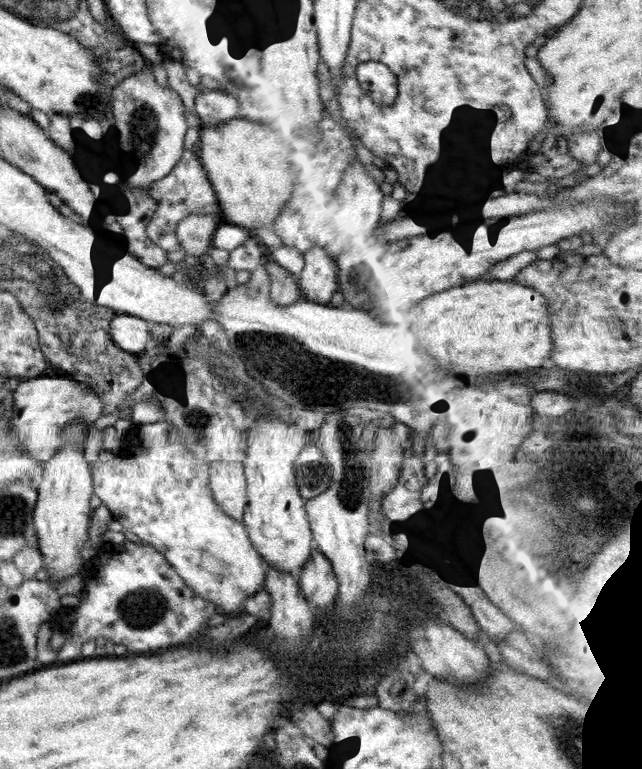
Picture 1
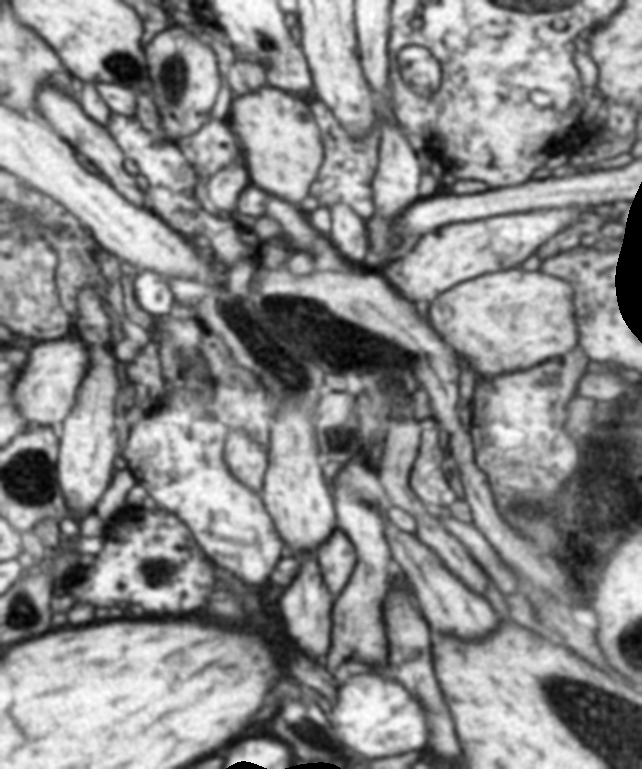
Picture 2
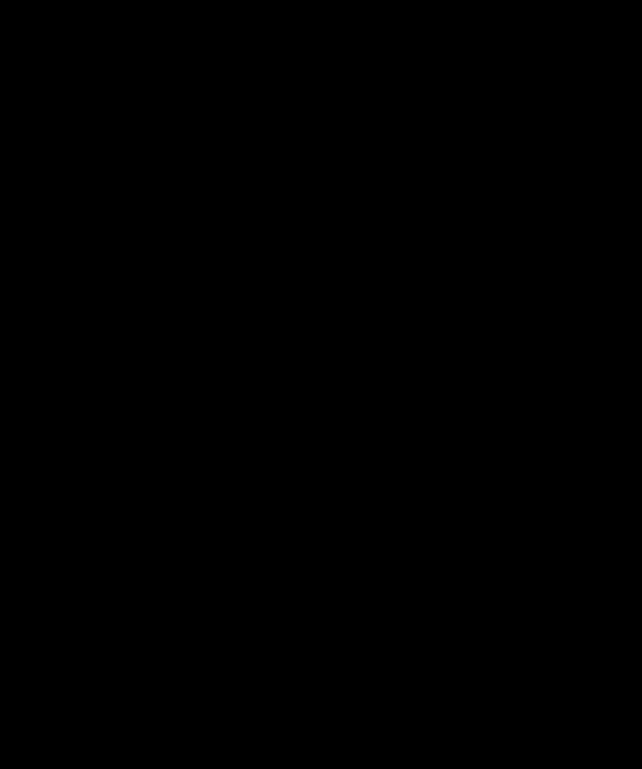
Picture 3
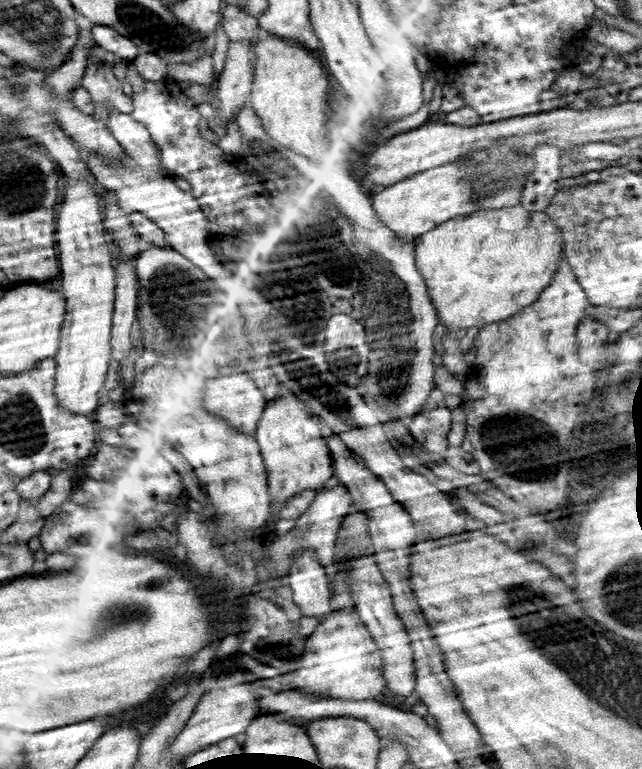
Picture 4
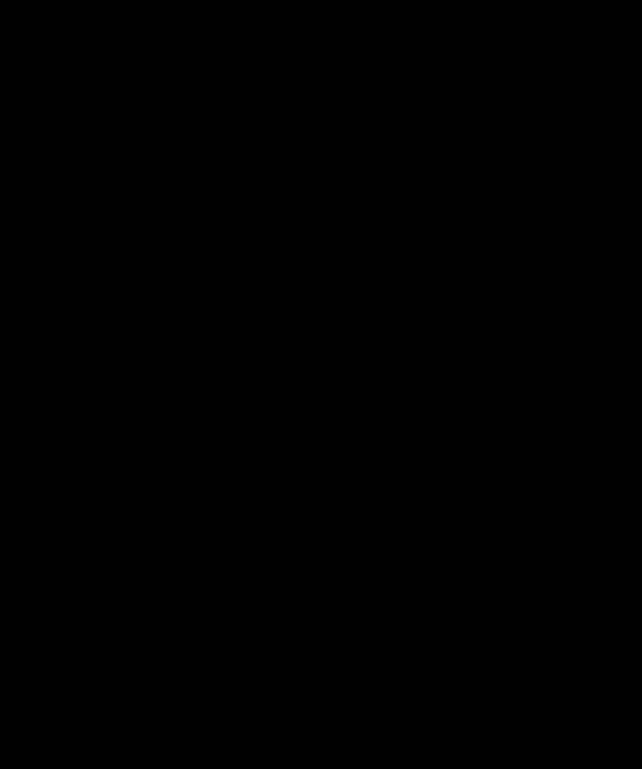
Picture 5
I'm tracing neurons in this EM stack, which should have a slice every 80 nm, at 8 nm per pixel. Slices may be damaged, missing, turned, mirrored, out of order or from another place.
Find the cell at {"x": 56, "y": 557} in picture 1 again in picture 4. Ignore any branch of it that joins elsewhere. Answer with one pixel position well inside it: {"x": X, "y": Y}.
{"x": 89, "y": 280}

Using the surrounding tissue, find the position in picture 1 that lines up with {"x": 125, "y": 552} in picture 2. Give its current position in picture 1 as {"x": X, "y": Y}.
{"x": 107, "y": 591}

